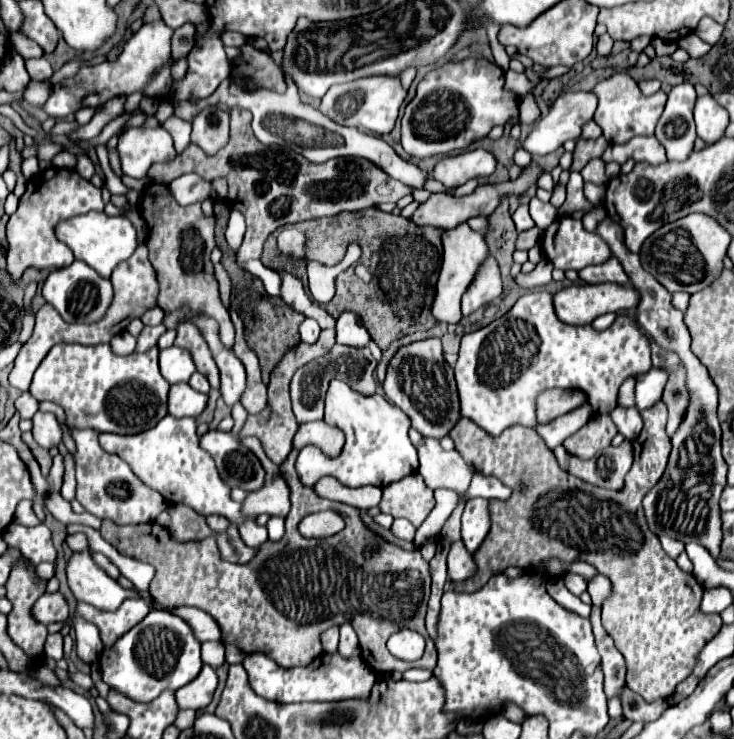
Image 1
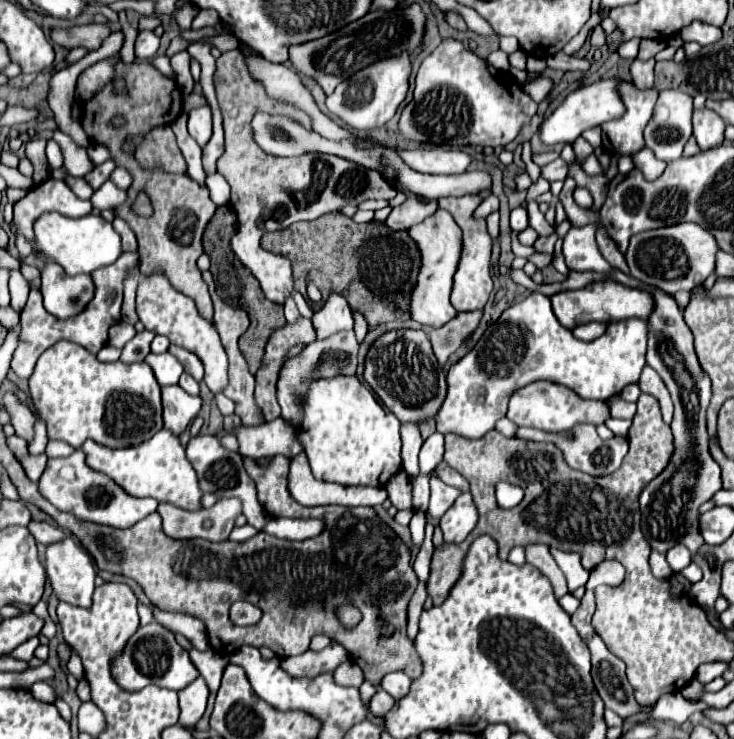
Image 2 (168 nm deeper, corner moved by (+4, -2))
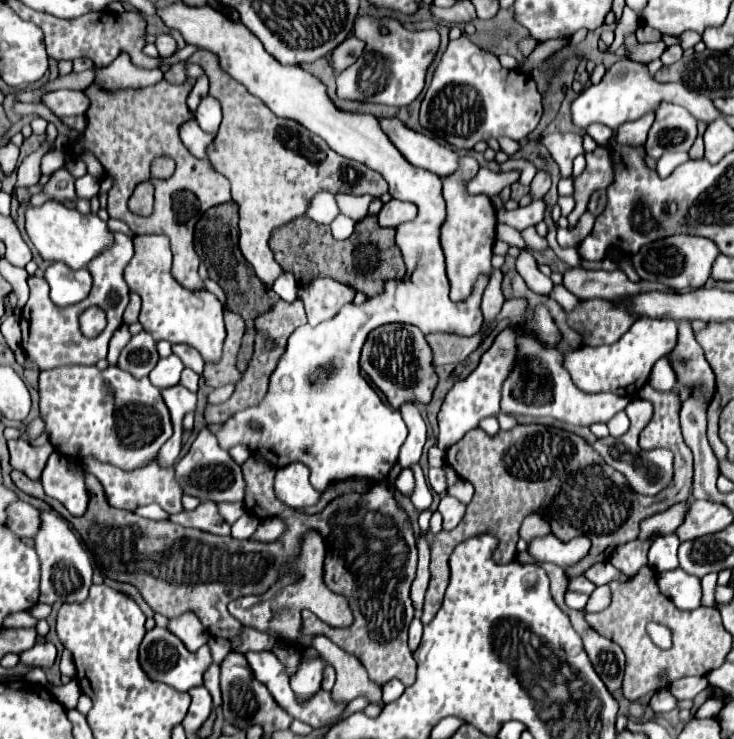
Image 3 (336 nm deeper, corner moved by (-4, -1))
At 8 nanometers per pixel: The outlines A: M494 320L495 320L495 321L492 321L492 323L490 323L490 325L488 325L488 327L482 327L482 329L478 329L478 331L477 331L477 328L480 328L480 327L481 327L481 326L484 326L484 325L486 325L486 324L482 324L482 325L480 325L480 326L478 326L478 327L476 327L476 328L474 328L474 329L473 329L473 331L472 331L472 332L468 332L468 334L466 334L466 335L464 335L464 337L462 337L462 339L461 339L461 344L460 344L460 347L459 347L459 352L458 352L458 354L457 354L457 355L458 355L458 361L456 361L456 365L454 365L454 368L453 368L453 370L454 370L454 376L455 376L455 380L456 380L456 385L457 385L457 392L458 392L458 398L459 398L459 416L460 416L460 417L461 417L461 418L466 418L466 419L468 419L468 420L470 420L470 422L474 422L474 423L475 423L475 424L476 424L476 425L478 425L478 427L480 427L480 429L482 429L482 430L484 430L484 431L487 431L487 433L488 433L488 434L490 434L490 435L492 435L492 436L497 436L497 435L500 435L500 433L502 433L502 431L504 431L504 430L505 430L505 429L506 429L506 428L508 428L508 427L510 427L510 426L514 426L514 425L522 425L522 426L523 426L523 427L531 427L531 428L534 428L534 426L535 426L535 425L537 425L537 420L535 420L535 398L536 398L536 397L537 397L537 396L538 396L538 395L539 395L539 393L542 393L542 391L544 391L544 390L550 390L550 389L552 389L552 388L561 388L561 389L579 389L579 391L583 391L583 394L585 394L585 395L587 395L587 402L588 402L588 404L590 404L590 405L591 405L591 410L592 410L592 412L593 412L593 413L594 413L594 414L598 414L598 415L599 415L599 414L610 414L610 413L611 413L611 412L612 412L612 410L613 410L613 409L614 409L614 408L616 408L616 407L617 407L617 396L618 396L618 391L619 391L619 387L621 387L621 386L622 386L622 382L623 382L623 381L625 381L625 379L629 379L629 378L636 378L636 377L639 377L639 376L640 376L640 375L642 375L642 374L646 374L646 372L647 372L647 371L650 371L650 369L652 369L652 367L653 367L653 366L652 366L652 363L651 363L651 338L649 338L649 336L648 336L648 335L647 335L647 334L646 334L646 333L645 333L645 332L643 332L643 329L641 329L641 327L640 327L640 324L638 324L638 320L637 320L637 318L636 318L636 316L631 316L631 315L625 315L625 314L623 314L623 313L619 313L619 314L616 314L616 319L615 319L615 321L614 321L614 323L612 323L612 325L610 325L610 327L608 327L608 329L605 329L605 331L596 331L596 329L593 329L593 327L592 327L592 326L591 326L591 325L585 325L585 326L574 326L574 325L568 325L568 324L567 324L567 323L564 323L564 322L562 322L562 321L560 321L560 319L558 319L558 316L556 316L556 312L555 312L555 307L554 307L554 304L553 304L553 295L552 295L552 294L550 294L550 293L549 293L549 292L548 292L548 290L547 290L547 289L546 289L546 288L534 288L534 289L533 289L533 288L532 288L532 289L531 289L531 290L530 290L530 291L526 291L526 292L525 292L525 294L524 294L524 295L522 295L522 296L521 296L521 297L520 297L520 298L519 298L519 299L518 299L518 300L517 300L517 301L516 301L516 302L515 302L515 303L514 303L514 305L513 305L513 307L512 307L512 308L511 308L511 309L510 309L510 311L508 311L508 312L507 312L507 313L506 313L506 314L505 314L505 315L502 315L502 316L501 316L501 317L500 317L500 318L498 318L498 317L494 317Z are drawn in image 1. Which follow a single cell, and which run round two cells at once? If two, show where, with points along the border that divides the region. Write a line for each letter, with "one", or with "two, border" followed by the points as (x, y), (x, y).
A: one

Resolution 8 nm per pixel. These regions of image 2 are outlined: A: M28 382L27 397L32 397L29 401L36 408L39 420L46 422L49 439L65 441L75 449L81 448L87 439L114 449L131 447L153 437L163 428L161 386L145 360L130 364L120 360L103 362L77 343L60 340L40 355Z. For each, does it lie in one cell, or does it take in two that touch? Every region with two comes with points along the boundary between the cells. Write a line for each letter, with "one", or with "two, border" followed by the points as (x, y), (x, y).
A: one

